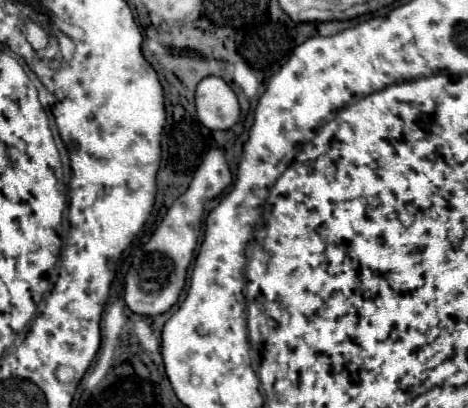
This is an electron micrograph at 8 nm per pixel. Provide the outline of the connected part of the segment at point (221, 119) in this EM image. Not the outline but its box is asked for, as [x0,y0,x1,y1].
[195,77,239,129]

